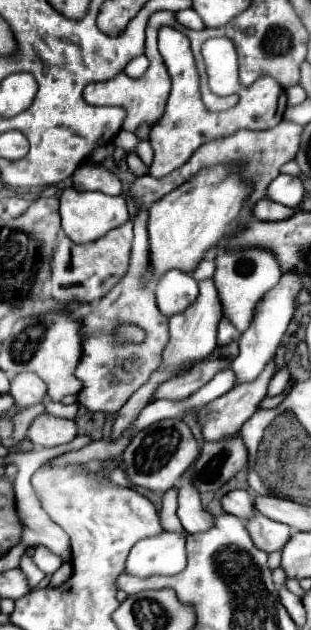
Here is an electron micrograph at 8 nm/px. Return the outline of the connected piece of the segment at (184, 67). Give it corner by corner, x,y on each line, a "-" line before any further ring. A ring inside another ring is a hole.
160,27
158,47
172,77
172,91
168,97
164,119
150,131
150,143
154,149
154,161
150,165
150,173
154,177
164,177
170,171
182,167
202,143
208,143
216,137
232,135
238,129
268,129
280,123
282,113
286,109
286,93
274,79
258,79
252,87
246,87
238,105
232,107
230,111
208,113
200,101
198,71
184,33
172,27

